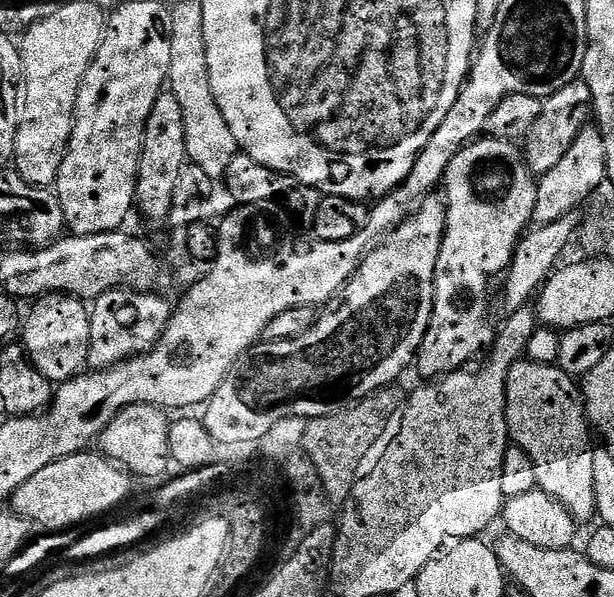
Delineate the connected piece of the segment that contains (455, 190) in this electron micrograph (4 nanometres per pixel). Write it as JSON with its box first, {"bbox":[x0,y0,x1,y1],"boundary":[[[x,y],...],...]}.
{"bbox":[417,136,537,379],"boundary":[[[480,136],[478,139],[464,145],[462,151],[453,159],[453,163],[449,163],[449,167],[445,171],[441,182],[442,188],[447,188],[445,192],[445,204],[447,206],[447,230],[443,236],[441,245],[441,255],[437,259],[437,271],[435,272],[435,290],[433,291],[433,315],[429,327],[425,331],[425,339],[421,339],[421,347],[417,354],[417,369],[419,365],[419,373],[423,379],[438,379],[440,377],[448,377],[450,373],[457,372],[458,369],[470,366],[471,361],[479,352],[490,350],[495,344],[497,336],[496,322],[491,322],[491,301],[487,298],[487,292],[491,289],[491,280],[495,276],[506,274],[511,268],[511,260],[515,257],[515,248],[519,246],[521,238],[528,232],[529,226],[532,224],[531,216],[533,215],[533,207],[537,203],[537,177],[532,173],[531,168],[527,165],[527,158],[524,150],[520,148],[514,141],[506,141],[505,139],[497,139],[496,137]]]}

